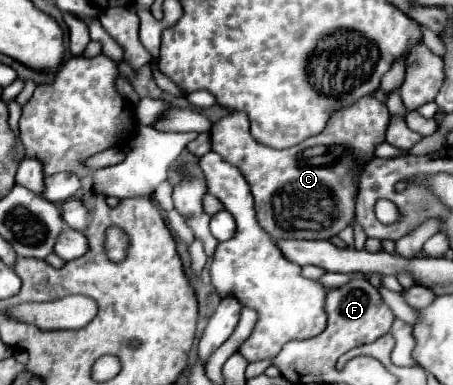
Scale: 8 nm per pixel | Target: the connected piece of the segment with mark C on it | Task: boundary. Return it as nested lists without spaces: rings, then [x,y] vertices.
[[[368,94],[354,102],[352,106],[334,110],[328,118],[326,128],[304,140],[302,144],[286,150],[274,150],[268,146],[258,144],[250,130],[248,118],[244,112],[230,112],[222,120],[212,126],[212,150],[220,154],[226,162],[236,166],[246,182],[250,184],[256,208],[258,224],[272,236],[272,238],[306,238],[306,240],[330,240],[332,236],[340,234],[348,224],[354,220],[356,196],[358,196],[358,178],[364,168],[364,162],[374,158],[376,148],[386,142],[386,130],[390,124],[390,112],[386,106],[376,100],[374,94]]]

